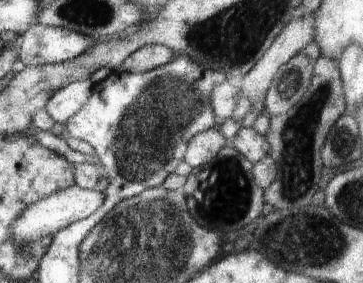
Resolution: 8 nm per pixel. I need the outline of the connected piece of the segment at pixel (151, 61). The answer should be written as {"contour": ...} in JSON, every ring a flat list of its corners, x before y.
{"contour":[[161,44,146,45,136,50,121,64,120,70,127,73,145,73,169,63,175,52]]}

